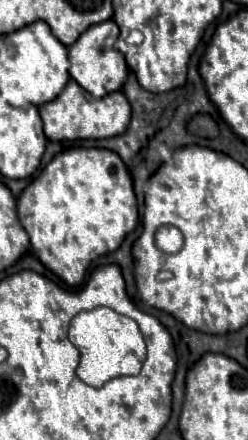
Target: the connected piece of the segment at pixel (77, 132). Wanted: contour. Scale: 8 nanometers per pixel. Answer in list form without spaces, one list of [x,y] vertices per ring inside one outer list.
[[[69,81],[65,89],[49,103],[43,103],[39,107],[41,119],[43,119],[43,129],[47,139],[51,141],[61,141],[61,139],[103,139],[103,137],[113,137],[123,133],[127,129],[127,121],[131,119],[131,105],[127,97],[121,91],[107,93],[105,97],[93,97],[87,93],[77,81]]]

